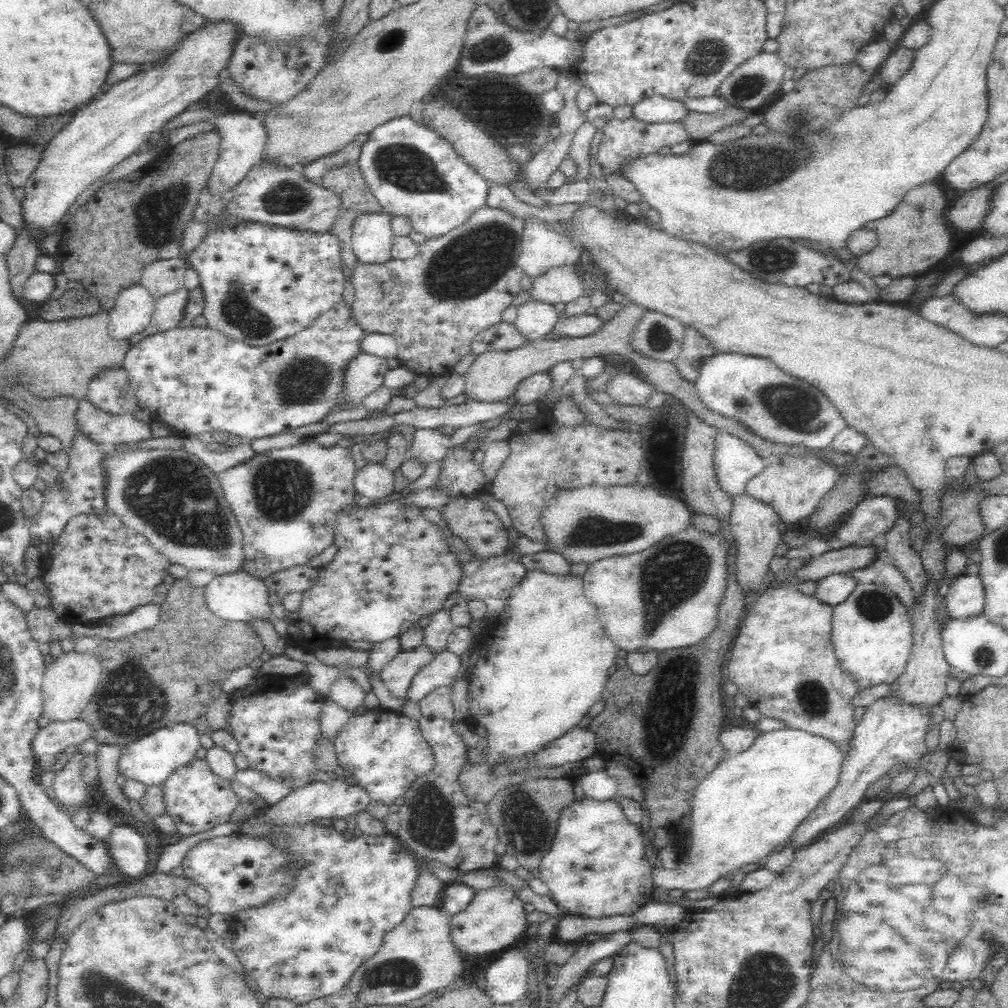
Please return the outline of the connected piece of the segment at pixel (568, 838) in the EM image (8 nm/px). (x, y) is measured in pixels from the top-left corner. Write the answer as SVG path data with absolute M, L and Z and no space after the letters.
M574 800L562 813L556 836L550 850L542 857L539 878L546 883L549 894L570 910L572 915L602 918L616 914L636 912L643 904L653 898L654 883L652 866L646 857L644 837L641 827L630 823L615 800Z

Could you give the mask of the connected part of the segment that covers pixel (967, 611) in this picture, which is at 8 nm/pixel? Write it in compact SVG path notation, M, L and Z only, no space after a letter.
M962 573L951 579L943 590L947 620L972 618L983 612L984 587L979 575Z

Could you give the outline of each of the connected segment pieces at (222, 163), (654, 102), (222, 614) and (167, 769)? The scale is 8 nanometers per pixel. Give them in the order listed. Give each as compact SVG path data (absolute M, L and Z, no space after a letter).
M246 111L218 114L218 116L212 114L210 122L214 122L221 141L219 142L218 160L215 162L205 188L208 189L208 195L228 202L235 186L238 186L240 181L246 178L246 174L259 162L266 140L266 130L263 129L261 117Z
M662 95L645 98L632 106L633 116L650 124L680 122L689 111L684 101L669 99Z
M236 571L232 574L212 578L205 587L203 608L212 612L218 618L241 622L262 617L269 619L272 615L270 604L268 604L266 583L246 571Z
M178 722L162 725L121 748L119 773L126 778L134 779L145 786L162 785L179 766L196 759L196 752L201 747L198 727L192 722Z

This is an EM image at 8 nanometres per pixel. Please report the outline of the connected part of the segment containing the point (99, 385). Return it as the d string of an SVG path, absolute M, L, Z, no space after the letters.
M106 368L89 382L84 398L108 413L132 413L137 407L128 373L122 368Z

